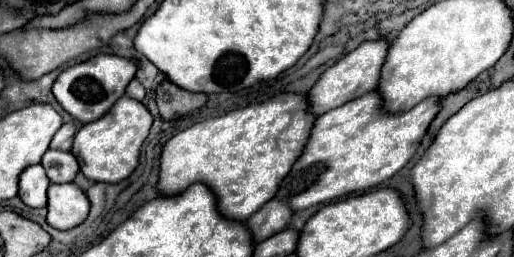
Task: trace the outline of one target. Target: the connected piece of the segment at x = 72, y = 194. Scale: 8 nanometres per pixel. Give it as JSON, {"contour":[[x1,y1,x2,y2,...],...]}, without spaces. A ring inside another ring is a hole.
{"contour":[[52,184,48,188,48,224,70,230,82,224,90,212,88,196,76,184]]}

